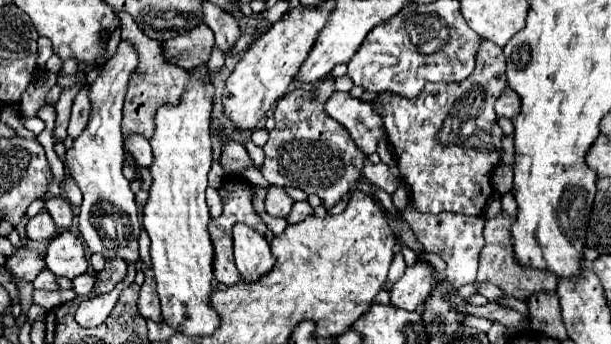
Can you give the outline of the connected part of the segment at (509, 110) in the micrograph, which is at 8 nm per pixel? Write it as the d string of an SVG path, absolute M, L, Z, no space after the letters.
M505 87L503 93L499 95L499 99L495 101L495 113L497 113L499 117L511 119L511 117L515 117L515 115L519 113L519 109L521 109L521 99L519 99L519 95L517 95L515 91L511 91L509 87Z

